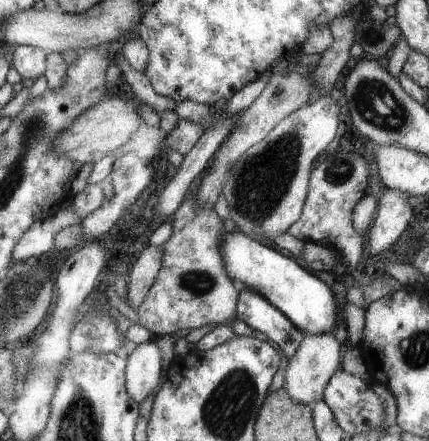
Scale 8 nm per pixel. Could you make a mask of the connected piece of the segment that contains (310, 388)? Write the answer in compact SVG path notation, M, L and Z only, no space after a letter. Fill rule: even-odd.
M322 333L304 337L296 354L290 357L286 368L284 388L295 401L315 405L323 400L323 392L332 375L341 368L342 350L340 342L332 333Z

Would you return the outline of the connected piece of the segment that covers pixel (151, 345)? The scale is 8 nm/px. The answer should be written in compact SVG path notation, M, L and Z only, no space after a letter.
M155 337L140 343L129 356L127 386L131 397L142 402L153 393L161 378L162 355Z

